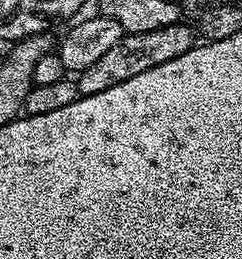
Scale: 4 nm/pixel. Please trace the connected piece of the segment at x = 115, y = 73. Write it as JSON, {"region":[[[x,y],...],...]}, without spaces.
{"region":[[[182,20],[175,24],[167,24],[167,28],[155,28],[155,32],[142,34],[122,33],[119,44],[114,44],[110,50],[95,60],[91,68],[80,71],[76,75],[78,95],[103,92],[106,88],[115,88],[115,84],[123,84],[123,80],[131,80],[131,76],[140,76],[151,68],[159,68],[159,64],[167,64],[167,60],[175,60],[175,56],[183,56],[192,46],[198,45],[199,34]]]}

